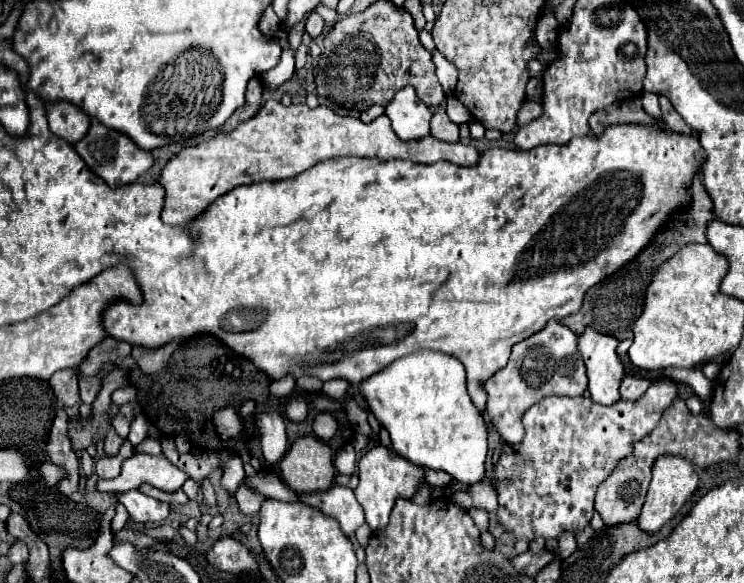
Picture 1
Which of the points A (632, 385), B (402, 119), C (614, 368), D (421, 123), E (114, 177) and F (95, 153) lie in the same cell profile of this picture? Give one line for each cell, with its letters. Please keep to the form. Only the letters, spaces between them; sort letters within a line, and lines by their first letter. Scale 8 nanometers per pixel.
A
B D
C
E F

